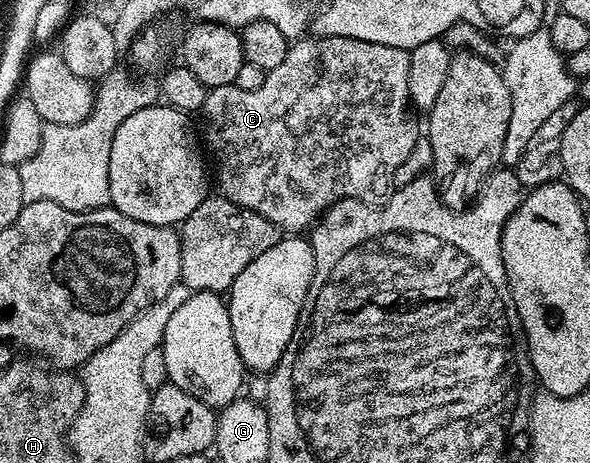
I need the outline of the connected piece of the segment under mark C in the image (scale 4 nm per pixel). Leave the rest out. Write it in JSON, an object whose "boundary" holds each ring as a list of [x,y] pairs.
{"boundary":[[[313,37],[299,39],[288,48],[285,59],[277,63],[277,67],[267,70],[265,83],[257,87],[257,91],[241,91],[235,84],[217,87],[208,92],[203,101],[201,116],[203,116],[203,137],[215,156],[215,173],[219,176],[218,192],[228,197],[233,203],[245,207],[249,211],[257,211],[269,223],[273,223],[288,234],[295,235],[308,227],[314,226],[317,218],[324,213],[329,206],[338,201],[344,201],[352,197],[358,201],[379,203],[392,192],[395,172],[405,159],[409,159],[409,151],[417,143],[421,136],[421,129],[407,118],[409,110],[409,63],[411,54],[408,50],[397,47],[381,47],[381,43],[365,43],[354,41],[348,37]]]}

